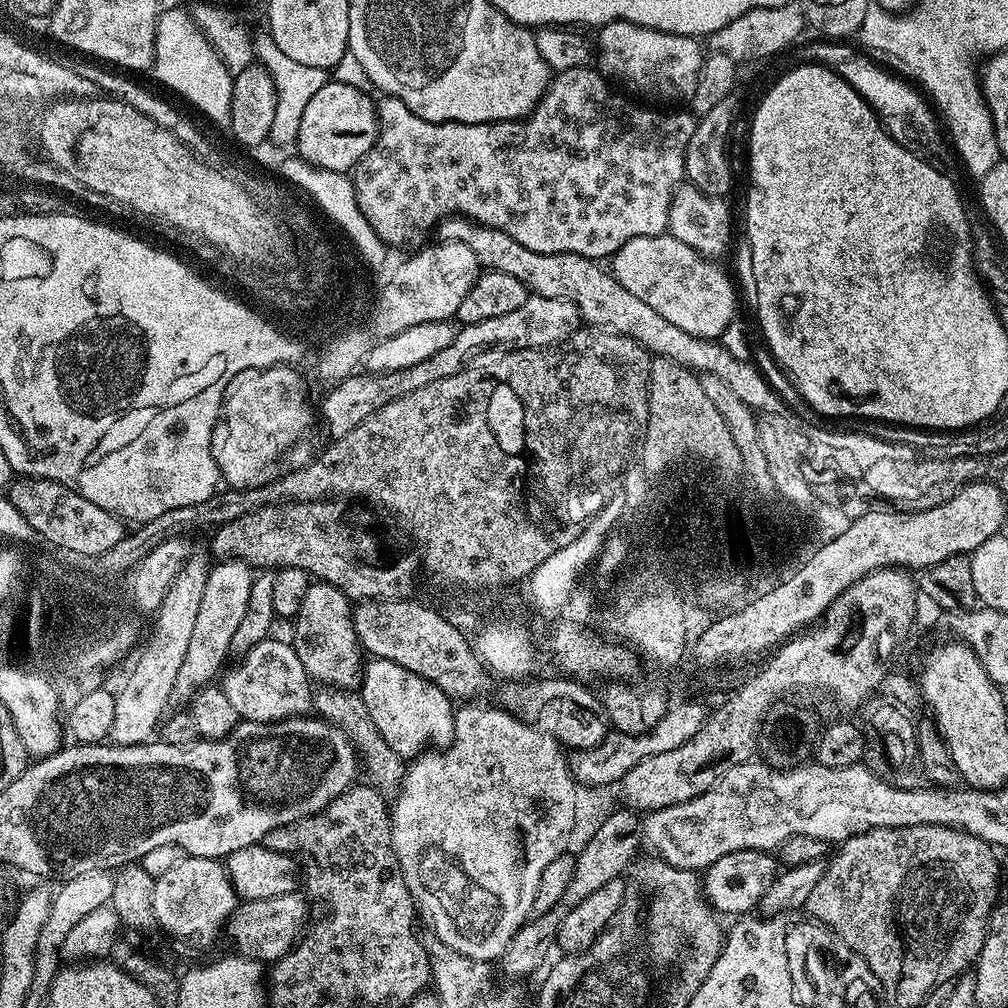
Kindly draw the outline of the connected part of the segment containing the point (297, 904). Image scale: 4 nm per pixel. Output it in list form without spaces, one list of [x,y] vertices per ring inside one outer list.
[[[299,891],[287,892],[274,898],[237,903],[226,925],[226,936],[232,939],[232,944],[236,947],[233,949],[241,956],[249,956],[250,959],[261,962],[275,962],[282,959],[294,947],[309,923],[309,901],[300,895]]]

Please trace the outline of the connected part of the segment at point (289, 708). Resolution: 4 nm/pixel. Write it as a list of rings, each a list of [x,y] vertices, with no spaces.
[[[269,638],[258,642],[250,651],[239,657],[236,665],[223,673],[224,681],[222,687],[226,698],[230,698],[234,710],[238,710],[241,720],[253,720],[254,722],[274,722],[275,720],[288,720],[291,716],[303,716],[313,711],[312,696],[314,693],[313,685],[309,677],[304,675],[302,662],[298,662],[298,654],[293,650],[291,643],[284,644],[277,638]]]

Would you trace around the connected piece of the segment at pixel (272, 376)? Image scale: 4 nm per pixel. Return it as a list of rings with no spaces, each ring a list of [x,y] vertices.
[[[292,366],[249,370],[238,374],[228,385],[220,418],[212,425],[212,453],[221,481],[229,489],[247,489],[267,484],[281,475],[287,456],[296,456],[303,450],[304,439],[312,432],[312,404],[308,401],[304,380],[296,370]]]

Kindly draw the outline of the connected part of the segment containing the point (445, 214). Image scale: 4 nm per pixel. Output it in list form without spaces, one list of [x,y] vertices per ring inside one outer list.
[[[587,66],[557,72],[551,77],[544,90],[544,96],[527,116],[518,120],[501,120],[495,124],[435,124],[429,120],[418,118],[398,98],[385,95],[376,105],[376,117],[380,120],[380,132],[376,136],[374,146],[358,161],[350,179],[356,189],[356,201],[360,203],[362,214],[383,240],[389,249],[408,248],[416,250],[425,243],[420,232],[428,232],[437,227],[440,221],[453,216],[462,216],[465,220],[474,220],[477,224],[485,224],[491,228],[502,230],[514,238],[514,242],[522,242],[526,250],[534,250],[542,254],[569,252],[579,256],[588,256],[600,262],[615,256],[616,251],[626,242],[643,236],[663,236],[668,227],[668,211],[672,195],[685,181],[684,159],[686,146],[690,146],[690,138],[694,138],[697,117],[688,112],[651,112],[640,104],[635,104],[627,95],[621,94],[595,67]]]

